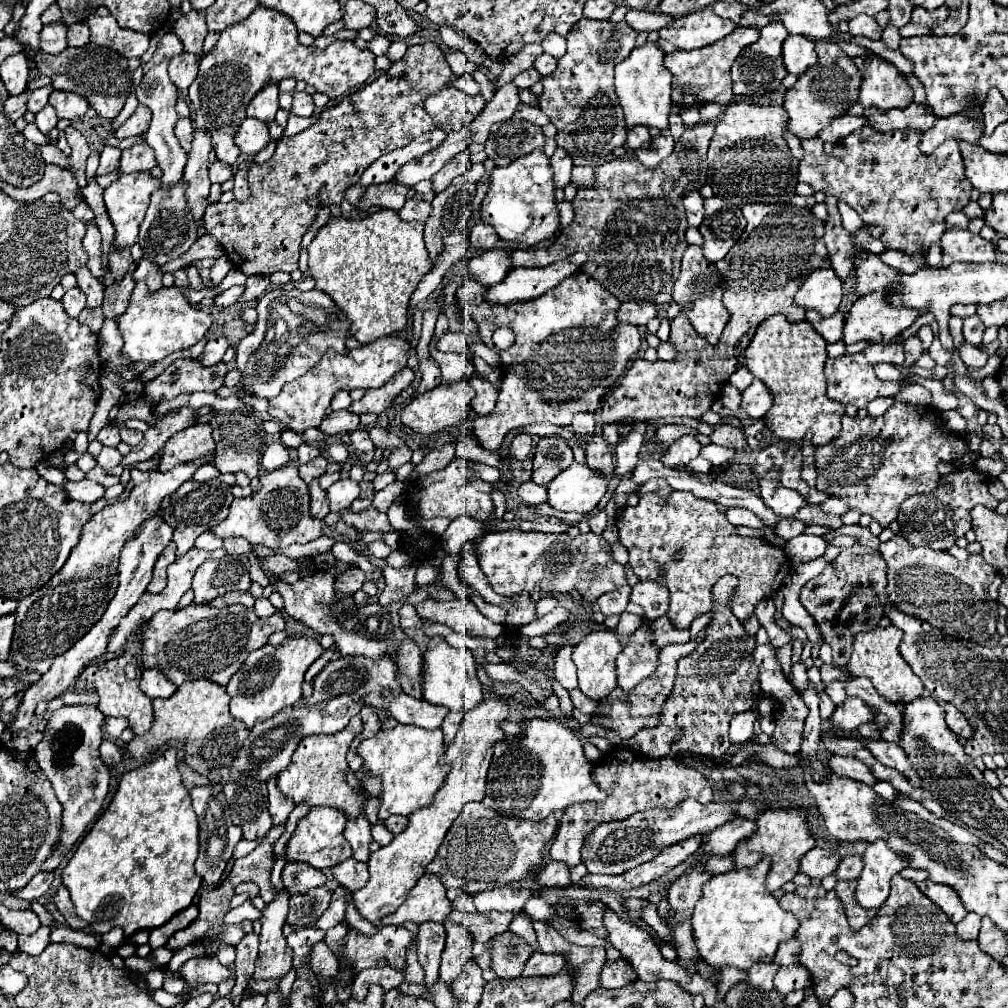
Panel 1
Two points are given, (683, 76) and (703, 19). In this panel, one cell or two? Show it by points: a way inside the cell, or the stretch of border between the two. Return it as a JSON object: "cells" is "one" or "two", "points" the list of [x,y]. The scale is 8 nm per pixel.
{"cells":"two","points":[[678,49],[683,51],[702,49],[704,46],[721,41],[728,34],[734,33],[734,30],[737,30],[739,26]]}

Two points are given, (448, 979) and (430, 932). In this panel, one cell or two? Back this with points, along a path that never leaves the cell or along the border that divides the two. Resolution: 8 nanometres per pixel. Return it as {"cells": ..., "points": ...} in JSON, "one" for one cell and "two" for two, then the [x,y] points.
{"cells":"two","points":[[439,981],[441,957],[446,945],[447,934],[444,923]]}

